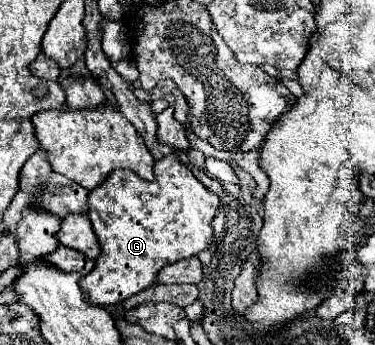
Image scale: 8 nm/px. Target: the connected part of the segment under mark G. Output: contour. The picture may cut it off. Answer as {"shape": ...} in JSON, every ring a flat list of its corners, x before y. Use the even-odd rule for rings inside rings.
{"shape":[[176,154,164,156,156,162,156,178,152,182,142,180,136,172,130,170,114,170,110,176,90,192,88,198,88,218,92,222,94,234,100,242,100,256,96,258,96,266,88,276,82,276,80,286,88,294,86,300,96,306,108,306,124,302,126,298,146,290,154,284,156,274,162,266,174,264,182,258,194,256,208,248,212,238,212,218,218,212,220,196,210,192,196,176,194,172,180,162]]}

